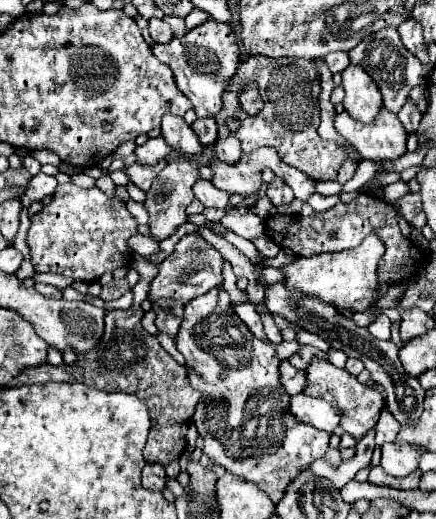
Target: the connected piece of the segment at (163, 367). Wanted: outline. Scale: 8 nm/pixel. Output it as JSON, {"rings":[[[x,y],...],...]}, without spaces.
{"rings":[[[133,255],[131,259],[131,267],[139,271],[139,281],[137,285],[133,287],[133,307],[127,309],[127,311],[109,311],[105,315],[105,333],[99,341],[99,345],[95,349],[91,349],[91,353],[87,353],[87,357],[79,357],[77,365],[69,369],[69,381],[81,381],[85,385],[91,385],[91,387],[97,387],[101,389],[101,385],[115,385],[113,391],[133,391],[147,407],[149,407],[149,417],[151,417],[151,431],[149,431],[149,439],[147,439],[147,445],[143,449],[143,457],[145,461],[149,463],[161,463],[161,465],[167,465],[169,461],[177,459],[185,447],[187,447],[187,429],[189,429],[189,421],[195,413],[195,405],[199,403],[199,391],[191,387],[189,383],[189,373],[187,373],[187,367],[185,365],[179,365],[175,363],[175,359],[159,345],[157,337],[155,335],[149,335],[143,325],[141,325],[141,317],[143,317],[143,311],[141,311],[141,301],[147,299],[147,285],[151,283],[151,279],[159,273],[159,265],[157,261],[151,261],[149,257],[143,257],[143,255]]]}

